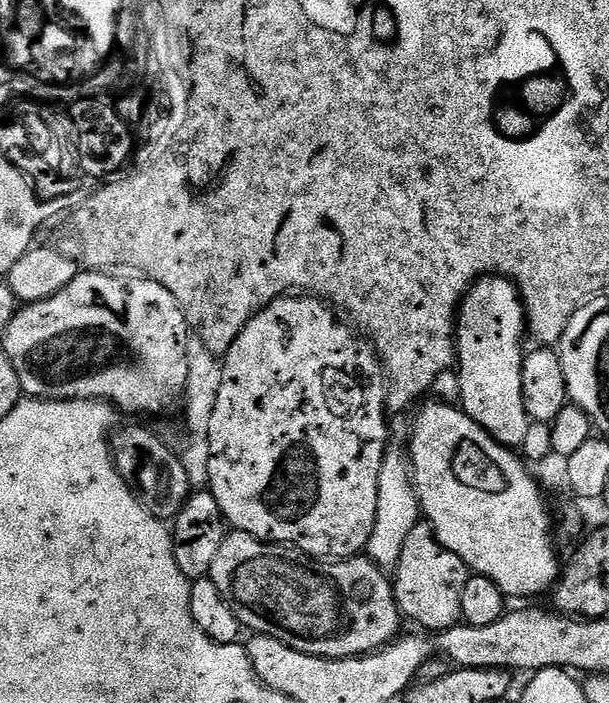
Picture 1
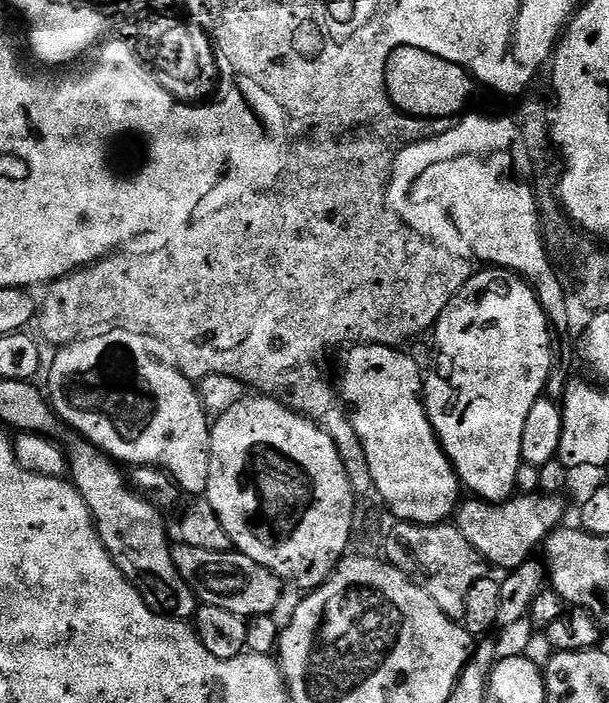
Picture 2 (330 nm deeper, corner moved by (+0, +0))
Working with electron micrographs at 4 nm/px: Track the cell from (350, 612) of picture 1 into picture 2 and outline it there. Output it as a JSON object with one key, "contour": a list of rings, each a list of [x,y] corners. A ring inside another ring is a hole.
{"contour":[[[181,543],[173,547],[172,557],[178,566],[178,574],[182,574],[184,581],[192,587],[192,593],[200,604],[218,606],[245,618],[266,616],[277,611],[282,581],[269,568],[254,562],[254,558],[235,550],[194,550]]]}

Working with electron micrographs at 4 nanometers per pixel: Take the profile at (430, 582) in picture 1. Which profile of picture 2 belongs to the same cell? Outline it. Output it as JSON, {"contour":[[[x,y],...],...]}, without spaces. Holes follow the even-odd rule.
{"contour":[[[396,522],[389,527],[382,547],[383,555],[402,574],[406,574],[452,620],[459,621],[466,610],[466,593],[470,586],[478,582],[486,574],[486,561],[483,556],[462,538],[455,523],[442,524],[409,524]]]}

